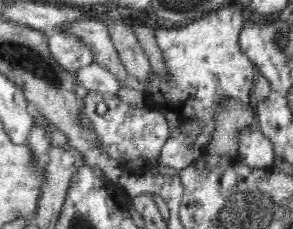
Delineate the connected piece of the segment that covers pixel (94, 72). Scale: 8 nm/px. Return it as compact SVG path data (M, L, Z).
M94 62L72 76L75 89L76 85L81 83L88 93L115 96L120 89L118 80L113 74L108 73L103 67L96 65Z

